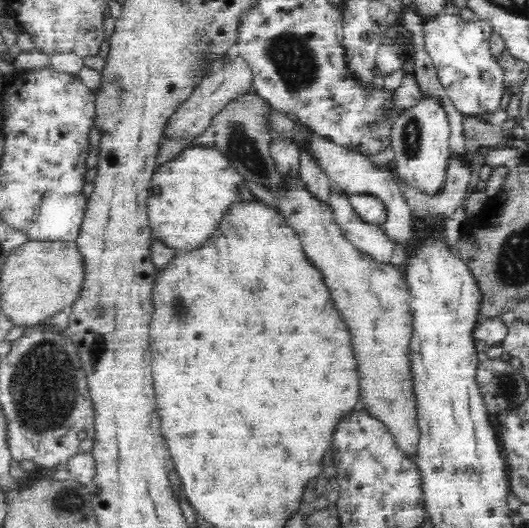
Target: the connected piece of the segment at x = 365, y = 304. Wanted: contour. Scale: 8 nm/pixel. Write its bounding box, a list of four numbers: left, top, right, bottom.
[193,89,419,460]

